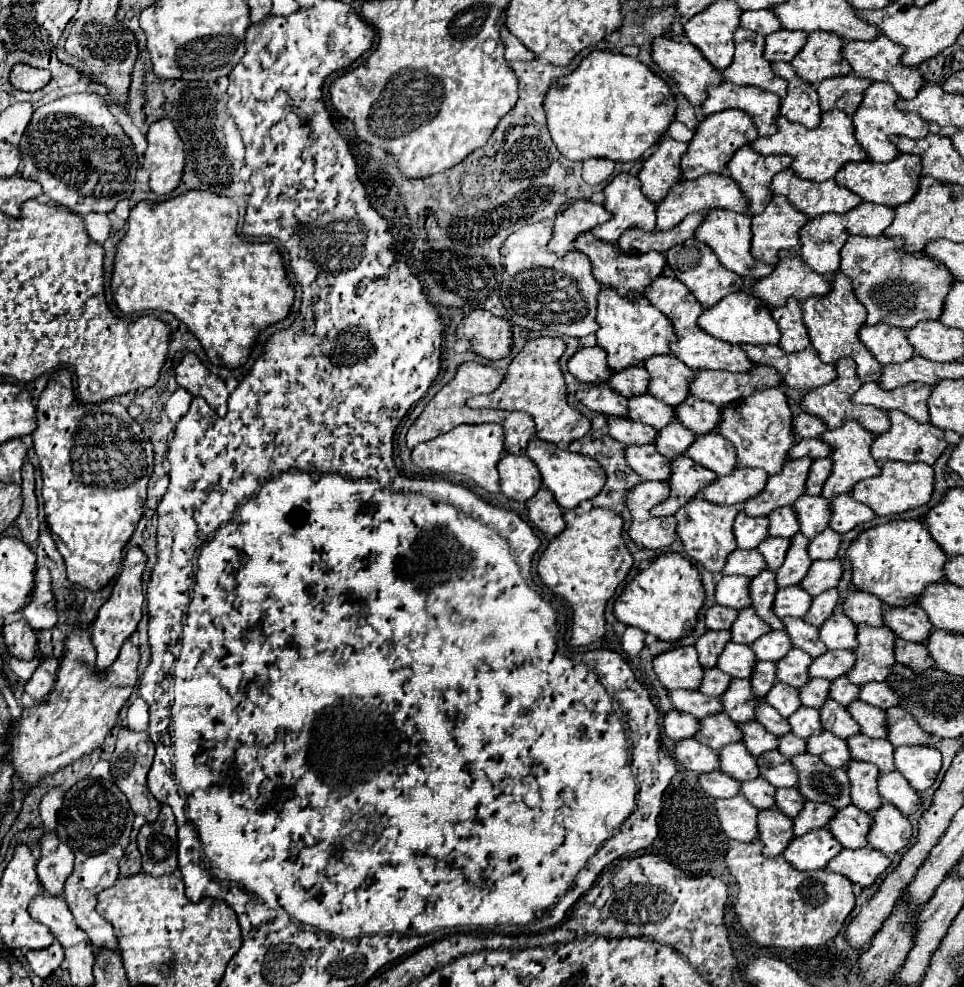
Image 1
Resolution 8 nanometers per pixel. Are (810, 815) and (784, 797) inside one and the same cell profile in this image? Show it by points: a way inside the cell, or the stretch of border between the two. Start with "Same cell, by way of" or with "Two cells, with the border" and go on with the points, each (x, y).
Two cells, with the border (793, 819), (802, 810), (803, 804), (806, 802), (806, 800)

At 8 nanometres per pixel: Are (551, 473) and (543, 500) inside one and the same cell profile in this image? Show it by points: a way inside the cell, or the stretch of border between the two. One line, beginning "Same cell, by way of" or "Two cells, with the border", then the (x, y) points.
Two cells, with the border (542, 487), (550, 490), (557, 504), (564, 509)

